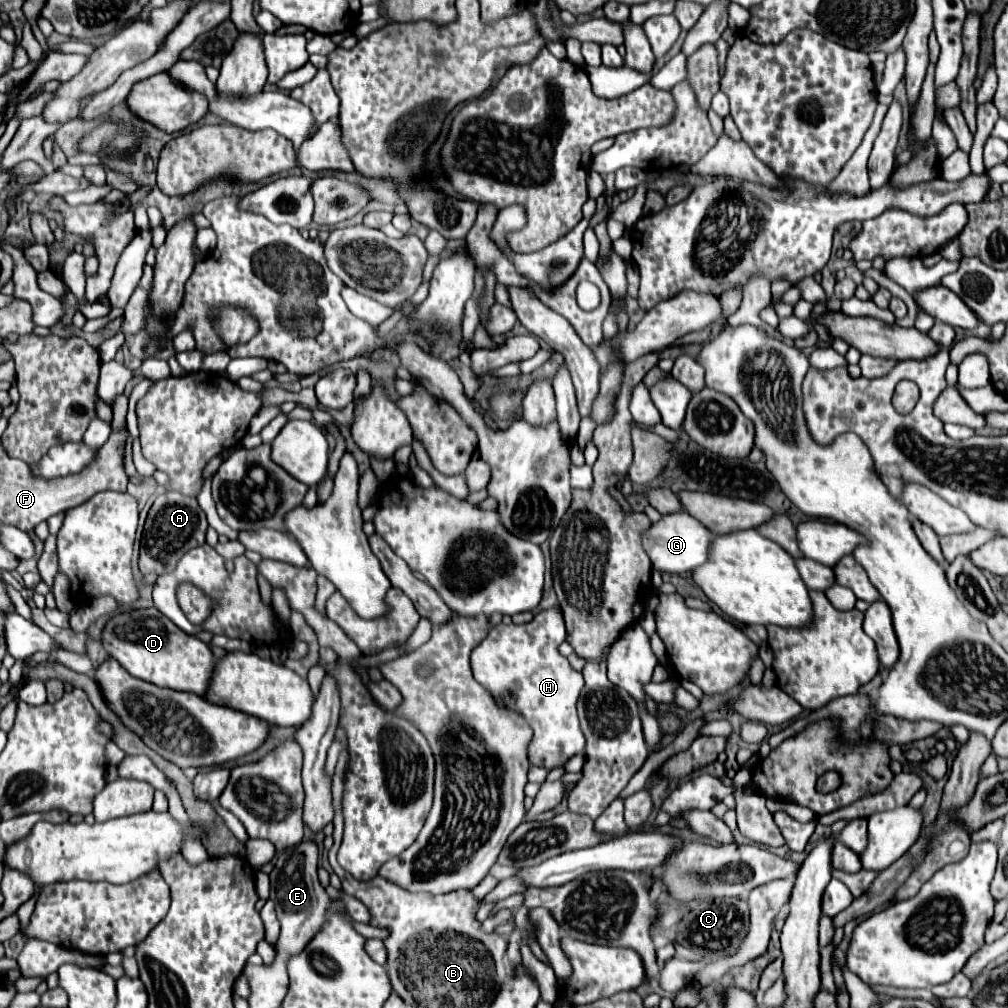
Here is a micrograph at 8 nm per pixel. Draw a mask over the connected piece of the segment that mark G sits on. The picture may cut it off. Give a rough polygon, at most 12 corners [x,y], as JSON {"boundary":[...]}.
{"boundary":[[687,511],[641,533],[653,569],[687,573],[707,561],[711,533]]}

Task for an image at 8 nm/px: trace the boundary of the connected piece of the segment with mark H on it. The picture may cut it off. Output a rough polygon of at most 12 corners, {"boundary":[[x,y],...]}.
{"boundary":[[563,613],[495,625],[475,679],[533,729],[531,765],[585,749]]}

